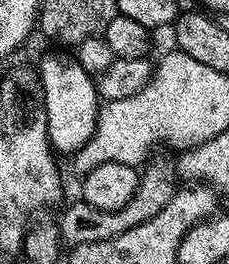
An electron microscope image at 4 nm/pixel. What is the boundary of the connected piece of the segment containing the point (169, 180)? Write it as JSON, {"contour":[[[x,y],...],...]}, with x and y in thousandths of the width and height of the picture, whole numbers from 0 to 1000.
{"contour":[[[655,591],[629,614],[624,636],[611,644],[616,701],[590,723],[590,739],[572,739],[572,758],[541,784],[520,784],[520,799],[432,799],[432,784],[397,784],[349,754],[323,758],[323,777],[293,780],[271,799],[266,822],[258,818],[271,917],[288,932],[314,936],[345,920],[432,920],[450,905],[502,905],[502,890],[537,890],[537,875],[572,875],[572,860],[607,860],[607,845],[642,845],[642,830],[694,814],[694,799],[712,799],[712,784],[729,784],[729,769],[747,769],[747,754],[773,735],[782,686],[764,667],[760,598],[751,591],[742,598],[686,591]]]}

